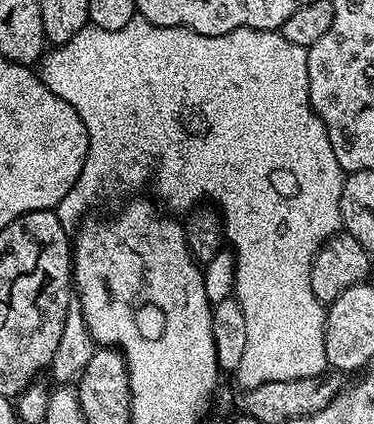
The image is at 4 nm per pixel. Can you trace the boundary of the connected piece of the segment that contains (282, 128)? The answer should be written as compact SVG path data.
M137 16L132 22L125 24L125 28L116 30L97 28L90 24L83 26L81 32L77 32L77 36L73 36L64 46L48 49L44 53L38 63L37 73L39 79L49 88L49 92L61 96L65 104L73 104L77 116L81 116L81 124L85 124L87 133L87 155L83 161L81 176L77 176L73 188L69 188L67 195L54 209L55 215L62 220L63 225L68 228L78 227L88 213L86 210L106 192L107 186L112 186L115 190L139 190L142 186L155 186L156 192L159 193L158 201L167 202L166 209L171 212L191 212L200 204L214 204L222 215L223 232L235 256L233 297L239 301L245 312L245 329L249 335L249 344L245 348L245 356L241 356L241 364L237 371L240 387L243 390L252 390L273 380L318 379L328 369L325 356L327 312L324 303L319 302L313 294L311 265L323 243L340 229L339 205L345 172L341 164L337 164L337 156L333 156L333 144L329 144L325 124L311 107L307 47L289 44L282 32L273 30L250 30L242 26L240 30L225 32L221 36L205 36L186 30L184 26L155 26Z

